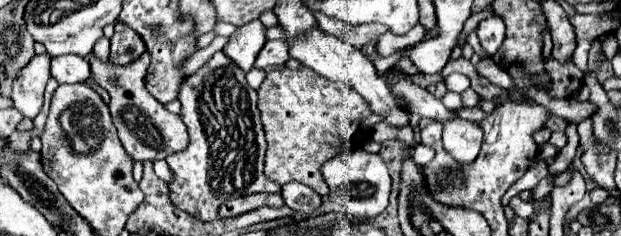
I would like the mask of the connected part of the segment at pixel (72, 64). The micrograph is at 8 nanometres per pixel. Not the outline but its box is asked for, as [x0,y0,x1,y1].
[51,54,91,84]

